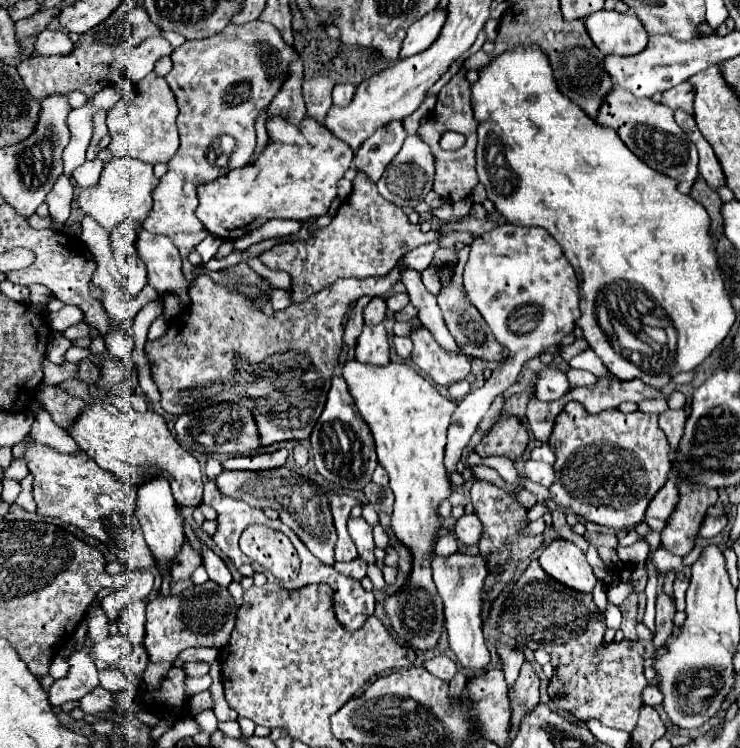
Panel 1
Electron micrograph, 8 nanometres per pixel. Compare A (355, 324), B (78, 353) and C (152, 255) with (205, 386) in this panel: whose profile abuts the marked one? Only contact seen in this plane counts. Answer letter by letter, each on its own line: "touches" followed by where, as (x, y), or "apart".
A: touches (342, 326)
B: apart
C: touches (188, 295)

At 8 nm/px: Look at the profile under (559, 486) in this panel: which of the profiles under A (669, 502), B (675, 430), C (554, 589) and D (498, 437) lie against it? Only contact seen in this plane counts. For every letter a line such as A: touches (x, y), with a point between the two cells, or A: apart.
A: touches (653, 497)
B: touches (664, 432)
C: apart
D: apart

